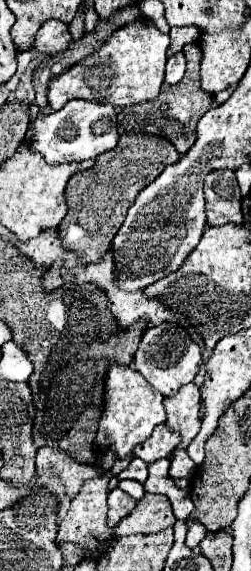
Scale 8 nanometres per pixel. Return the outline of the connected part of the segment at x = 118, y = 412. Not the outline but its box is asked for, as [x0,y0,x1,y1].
[95,363,165,459]

